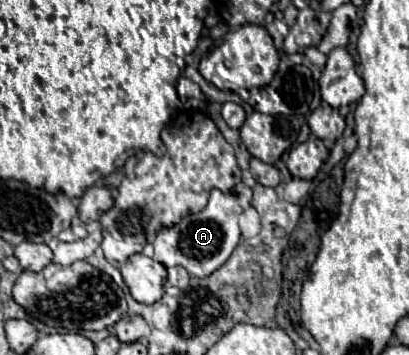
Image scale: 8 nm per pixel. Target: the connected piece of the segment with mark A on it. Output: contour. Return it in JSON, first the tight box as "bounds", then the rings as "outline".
{"bounds":[153,184,253,278],"outline":[[[245,184],[235,186],[235,192],[237,194],[223,194],[221,190],[213,190],[205,210],[191,214],[179,224],[159,232],[159,236],[153,242],[155,246],[153,258],[161,262],[163,266],[183,266],[191,276],[197,276],[197,278],[207,278],[219,266],[223,266],[227,258],[231,256],[231,252],[235,250],[235,246],[239,244],[241,230],[237,220],[241,212],[249,208],[251,194],[253,194],[251,188],[247,188]]]}

